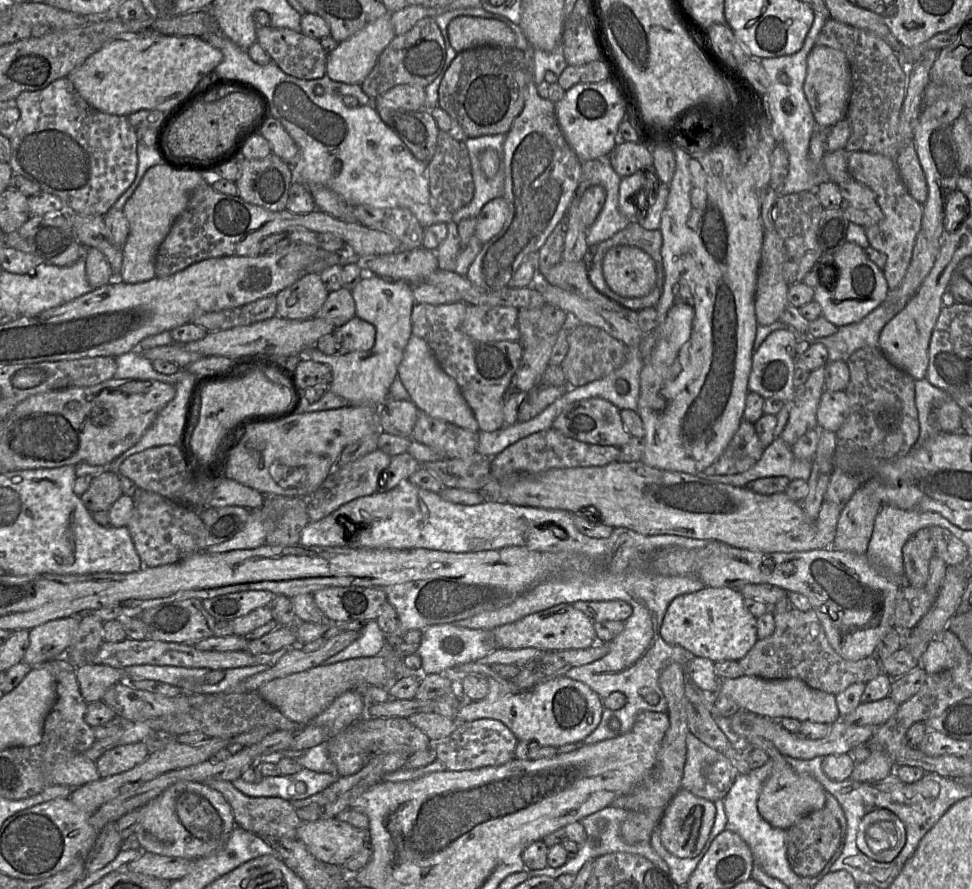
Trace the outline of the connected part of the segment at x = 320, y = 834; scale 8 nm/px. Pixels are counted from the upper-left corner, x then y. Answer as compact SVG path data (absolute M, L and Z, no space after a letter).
M336 818L304 821L298 828L297 839L318 860L343 866L368 844L368 831Z

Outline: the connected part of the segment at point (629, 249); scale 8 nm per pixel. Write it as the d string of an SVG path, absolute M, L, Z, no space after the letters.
M617 245L609 249L602 261L602 271L608 286L625 298L648 295L657 280L653 258L630 245Z

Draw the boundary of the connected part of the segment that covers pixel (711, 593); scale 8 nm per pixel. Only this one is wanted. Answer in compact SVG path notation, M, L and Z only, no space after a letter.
M705 587L677 596L668 606L660 634L663 640L680 646L691 655L712 662L742 659L758 640L757 618L744 606L744 597L737 589Z

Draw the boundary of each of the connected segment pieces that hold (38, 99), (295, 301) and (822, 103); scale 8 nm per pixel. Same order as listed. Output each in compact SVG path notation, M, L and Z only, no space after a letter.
M68 77L57 79L43 89L24 91L15 99L20 119L10 137L13 174L22 175L37 184L41 191L58 196L68 213L104 216L133 183L137 173L135 128L128 116L111 115L91 107L77 92Z
M319 273L304 274L275 295L276 316L289 320L313 318L321 310L328 294Z
M815 45L807 57L803 90L818 128L828 128L846 118L851 73L846 55L834 48Z

